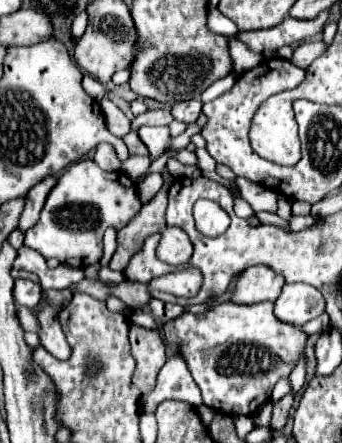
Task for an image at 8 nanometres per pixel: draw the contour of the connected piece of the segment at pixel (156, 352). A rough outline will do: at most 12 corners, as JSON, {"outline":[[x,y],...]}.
{"outline":[[131,323],[133,383],[141,395],[153,390],[165,365],[157,331]]}

